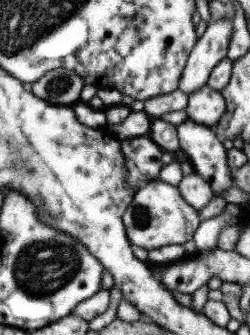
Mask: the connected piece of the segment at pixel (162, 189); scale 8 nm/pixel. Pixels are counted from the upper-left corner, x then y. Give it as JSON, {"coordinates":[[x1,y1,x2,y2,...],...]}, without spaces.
{"coordinates":[[150,180,132,194,130,205,121,215,125,235,131,245,149,252,166,245,181,245,190,241,201,218,198,212,180,197,177,186]]}

